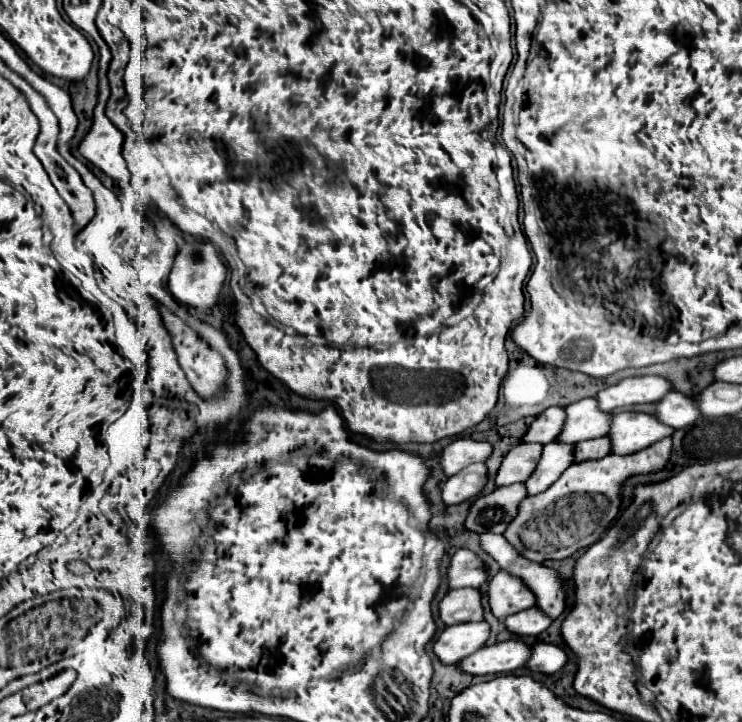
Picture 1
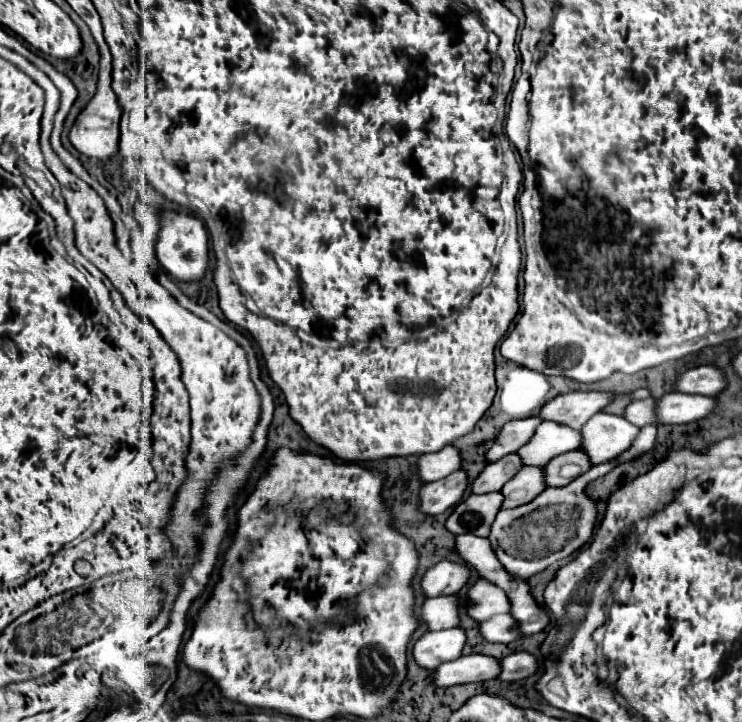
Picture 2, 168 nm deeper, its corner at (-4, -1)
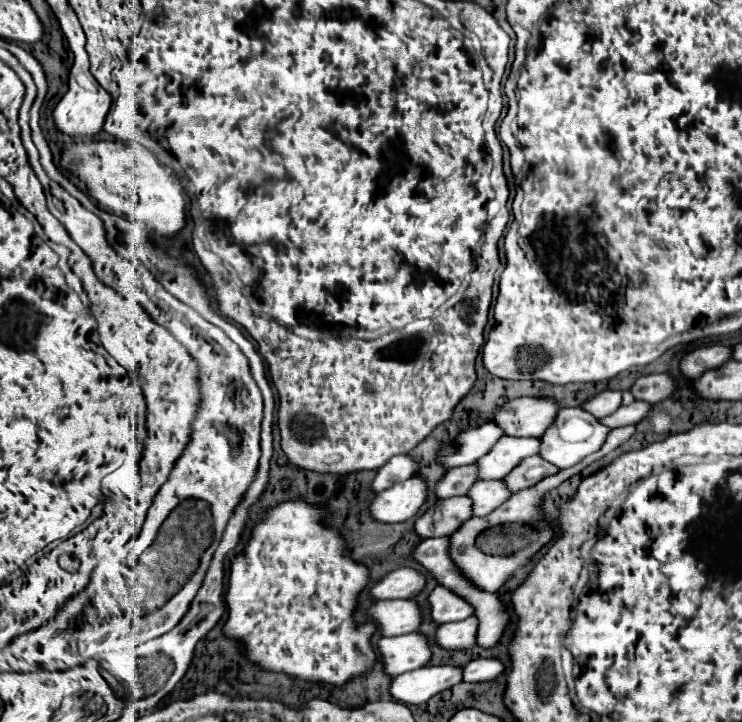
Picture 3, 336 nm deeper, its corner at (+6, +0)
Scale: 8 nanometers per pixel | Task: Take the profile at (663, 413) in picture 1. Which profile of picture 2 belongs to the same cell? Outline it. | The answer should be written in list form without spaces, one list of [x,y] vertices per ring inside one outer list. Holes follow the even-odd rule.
[[[647,397],[643,401],[631,401],[625,411],[625,419],[629,419],[637,427],[659,425],[659,417],[655,415],[655,397]]]

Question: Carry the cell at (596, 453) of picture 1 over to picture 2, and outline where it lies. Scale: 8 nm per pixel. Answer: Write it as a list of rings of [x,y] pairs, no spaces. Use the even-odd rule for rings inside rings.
[[[577,449],[573,453],[561,453],[545,465],[545,481],[549,487],[563,487],[575,477],[583,475],[589,467],[591,461],[583,453],[583,449]]]

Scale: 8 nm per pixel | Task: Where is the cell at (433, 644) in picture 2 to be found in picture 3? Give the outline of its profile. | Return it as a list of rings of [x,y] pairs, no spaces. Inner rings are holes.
[[[419,632],[395,636],[395,638],[379,638],[377,652],[383,664],[383,672],[391,678],[421,668],[431,658],[427,638],[421,636]]]

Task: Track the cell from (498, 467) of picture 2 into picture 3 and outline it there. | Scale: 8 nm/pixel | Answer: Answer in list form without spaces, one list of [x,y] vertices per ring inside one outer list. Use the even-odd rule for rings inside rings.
[[[459,466],[449,472],[435,484],[433,492],[437,498],[449,498],[449,496],[463,496],[471,488],[471,484],[477,482],[477,466]]]

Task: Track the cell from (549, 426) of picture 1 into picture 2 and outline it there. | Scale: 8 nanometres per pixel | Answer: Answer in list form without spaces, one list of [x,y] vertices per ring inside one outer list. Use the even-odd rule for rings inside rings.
[[[527,417],[527,419],[517,419],[509,421],[501,433],[495,437],[493,447],[485,453],[487,461],[497,461],[509,453],[515,453],[521,445],[525,445],[533,435],[535,429],[543,423],[541,417]]]

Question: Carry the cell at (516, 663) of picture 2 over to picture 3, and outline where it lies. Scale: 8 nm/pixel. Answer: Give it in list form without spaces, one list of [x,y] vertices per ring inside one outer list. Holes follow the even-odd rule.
[[[477,658],[465,664],[461,670],[463,682],[485,682],[497,678],[503,672],[503,664],[495,658]]]

